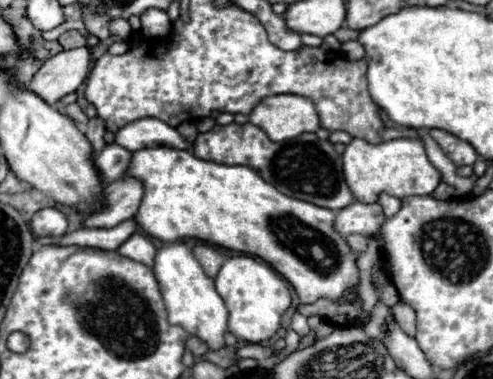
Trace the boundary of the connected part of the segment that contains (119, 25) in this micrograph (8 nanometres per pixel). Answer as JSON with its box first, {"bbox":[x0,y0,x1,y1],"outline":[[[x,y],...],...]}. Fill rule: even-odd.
{"bbox":[110,20,132,40],"outline":[[[114,20],[114,22],[110,24],[110,32],[126,40],[126,38],[130,38],[130,34],[132,34],[132,28],[130,28],[130,24],[128,24],[126,20]]]}

